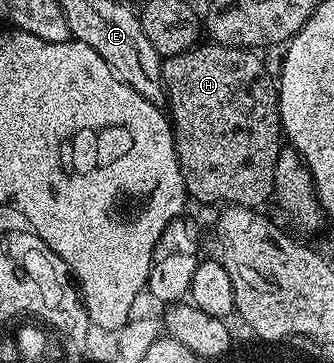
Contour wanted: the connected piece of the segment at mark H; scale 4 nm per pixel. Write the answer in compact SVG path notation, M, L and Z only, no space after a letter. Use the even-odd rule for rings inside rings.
M198 44L193 49L180 52L178 55L168 55L162 59L163 88L165 90L165 101L170 104L168 117L172 123L174 132L174 147L178 153L180 172L184 176L186 193L191 199L198 202L222 202L226 206L248 206L251 208L262 208L274 196L274 181L276 180L276 160L284 149L284 135L282 132L282 121L280 120L280 108L278 107L278 87L275 75L270 74L268 67L262 63L261 53L250 48L240 46L220 46L217 44Z

